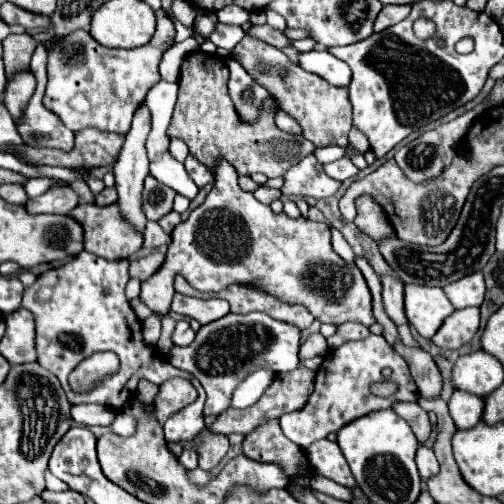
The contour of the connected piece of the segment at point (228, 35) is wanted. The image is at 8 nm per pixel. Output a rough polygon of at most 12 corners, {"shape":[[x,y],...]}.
{"shape":[[218,23],[210,39],[216,47],[232,51],[246,33],[242,27]]}

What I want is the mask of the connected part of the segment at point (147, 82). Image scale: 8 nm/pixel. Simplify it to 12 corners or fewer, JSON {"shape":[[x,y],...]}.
{"shape":[[88,31],[48,51],[44,107],[72,131],[126,133],[176,31],[108,49]]}

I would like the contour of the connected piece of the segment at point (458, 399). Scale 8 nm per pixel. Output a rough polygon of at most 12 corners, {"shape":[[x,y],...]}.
{"shape":[[454,391],[448,403],[456,429],[482,419],[484,399]]}

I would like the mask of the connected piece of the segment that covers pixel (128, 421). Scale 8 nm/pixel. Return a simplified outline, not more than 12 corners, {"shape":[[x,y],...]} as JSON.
{"shape":[[118,413],[110,429],[118,435],[132,435],[136,421]]}

